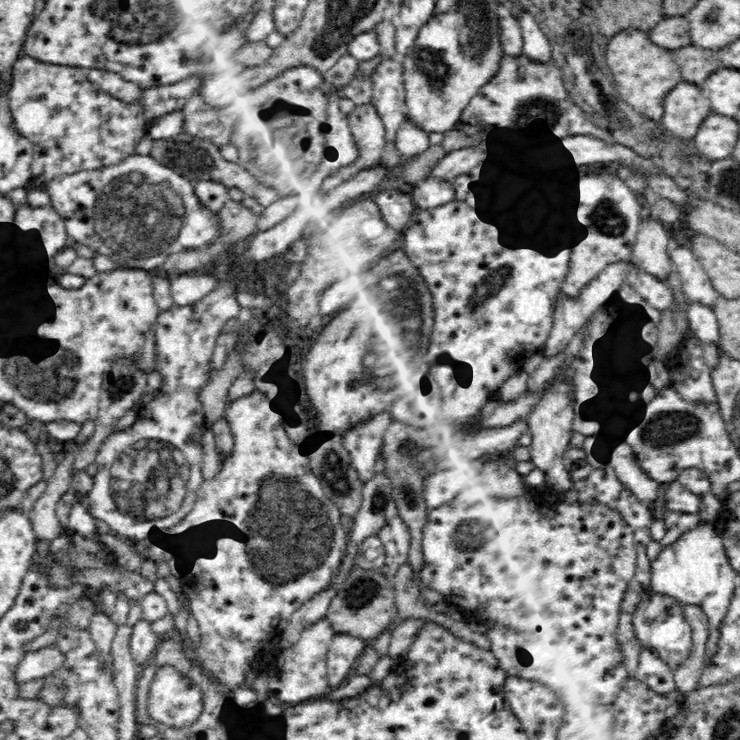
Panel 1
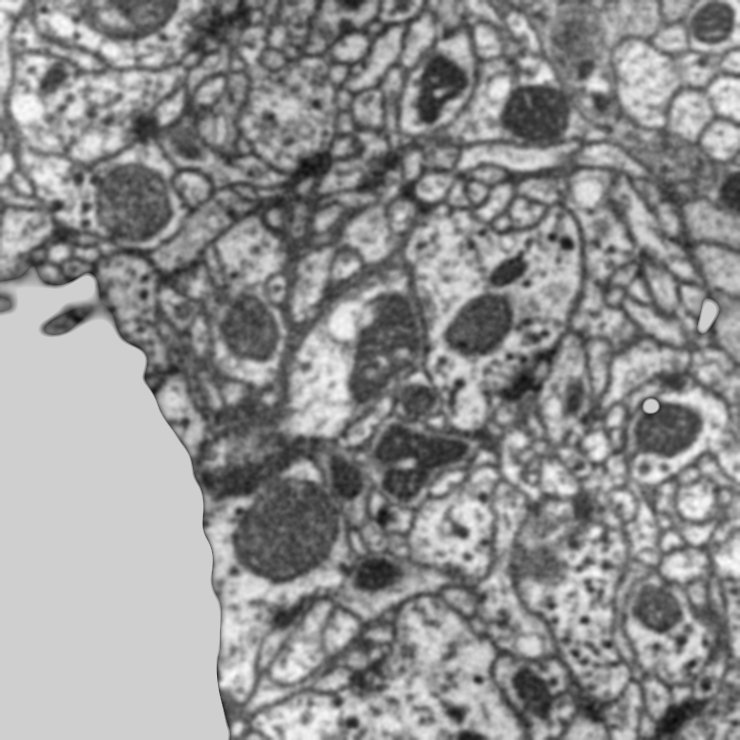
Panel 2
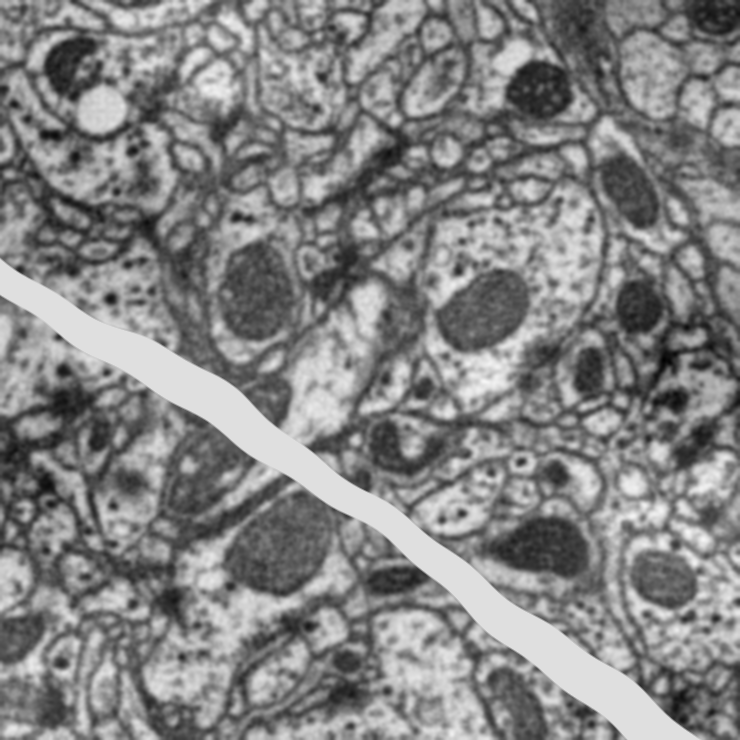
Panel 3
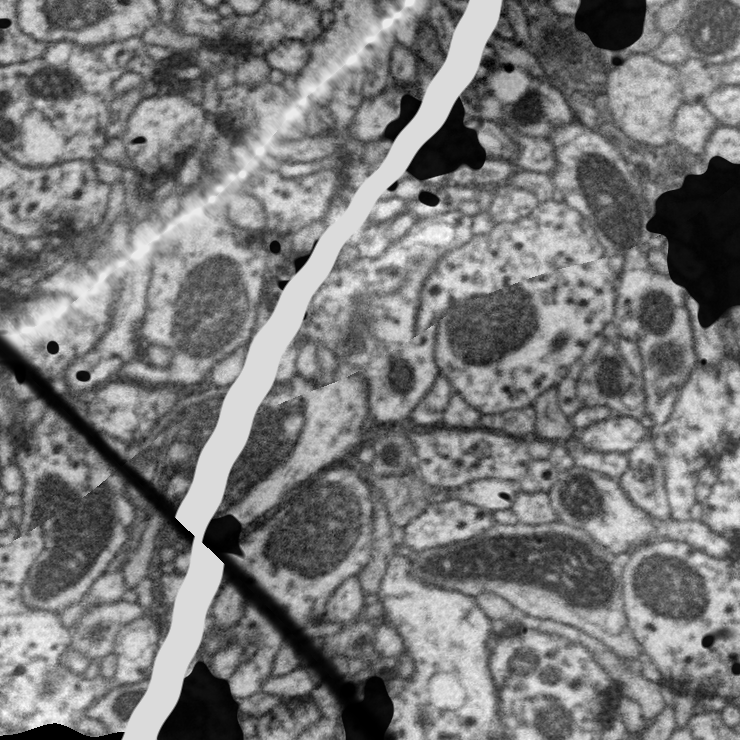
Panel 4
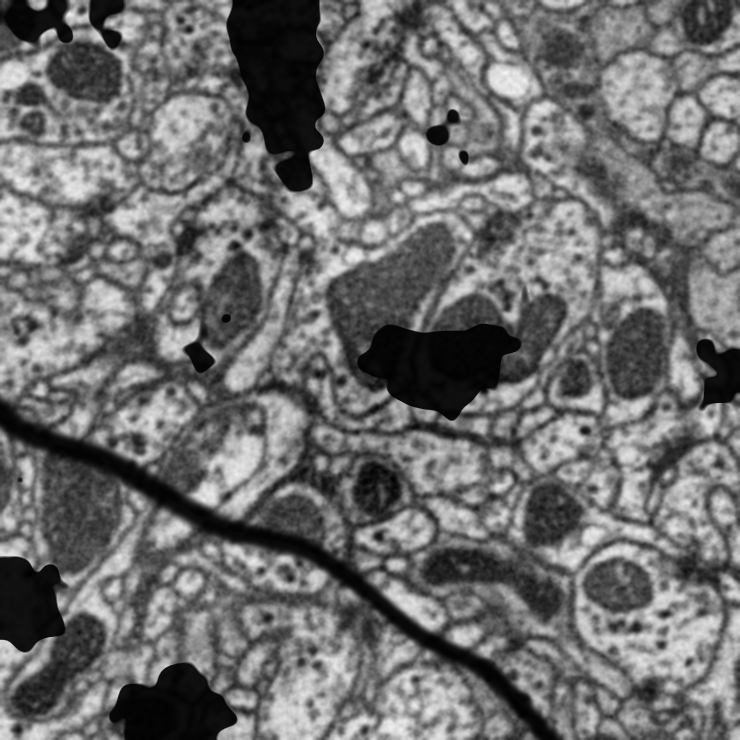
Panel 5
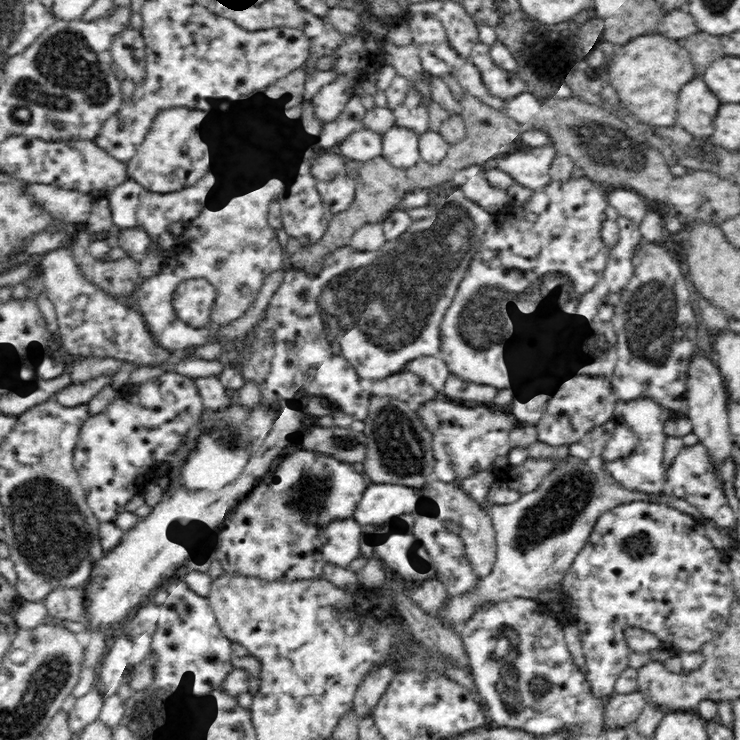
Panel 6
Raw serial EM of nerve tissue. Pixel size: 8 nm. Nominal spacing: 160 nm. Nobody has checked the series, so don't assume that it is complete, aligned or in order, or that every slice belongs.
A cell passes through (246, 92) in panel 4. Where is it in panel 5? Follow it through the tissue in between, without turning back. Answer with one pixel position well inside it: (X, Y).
(349, 190)

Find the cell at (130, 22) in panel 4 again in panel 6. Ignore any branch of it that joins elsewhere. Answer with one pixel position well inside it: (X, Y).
(70, 1)

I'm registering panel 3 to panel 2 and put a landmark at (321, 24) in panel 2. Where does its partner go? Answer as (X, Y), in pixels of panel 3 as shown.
(335, 4)

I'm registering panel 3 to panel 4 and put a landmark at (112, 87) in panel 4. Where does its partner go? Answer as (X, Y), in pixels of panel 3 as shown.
(161, 49)

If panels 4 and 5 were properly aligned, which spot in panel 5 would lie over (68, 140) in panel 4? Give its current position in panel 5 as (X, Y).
(100, 132)

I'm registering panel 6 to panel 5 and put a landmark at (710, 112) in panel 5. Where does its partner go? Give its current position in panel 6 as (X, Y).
(722, 95)

